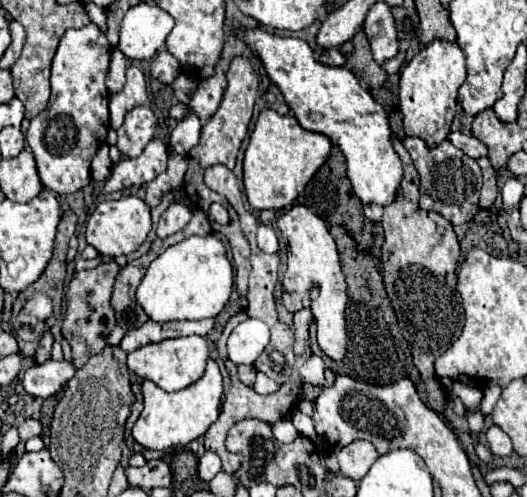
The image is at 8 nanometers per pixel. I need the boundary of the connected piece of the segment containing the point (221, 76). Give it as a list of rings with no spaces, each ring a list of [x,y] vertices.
[[[217,66],[215,68],[215,74],[211,78],[205,78],[199,82],[199,88],[197,92],[193,94],[191,102],[189,102],[189,108],[201,118],[209,118],[217,112],[219,108],[219,102],[221,102],[221,96],[223,96],[223,90],[225,90],[225,72]]]

